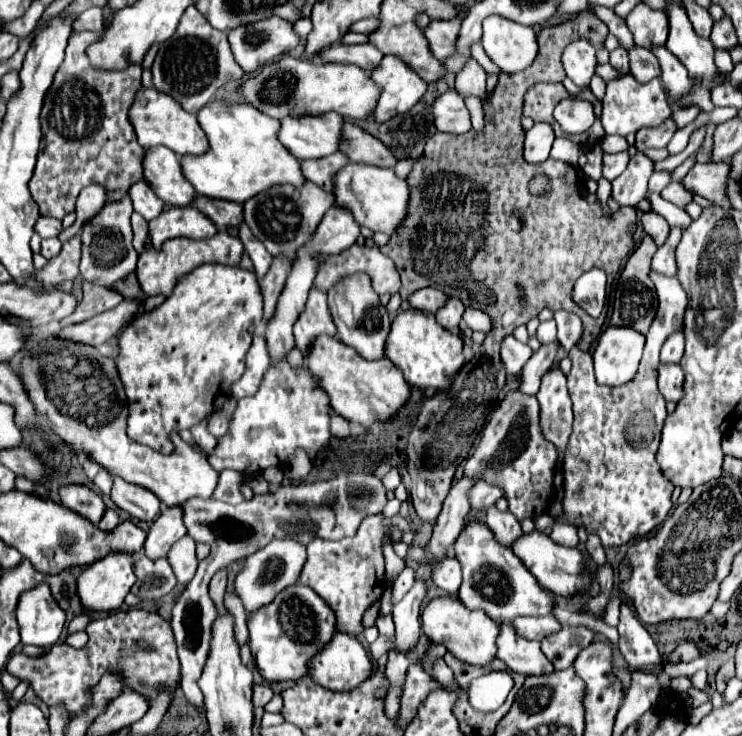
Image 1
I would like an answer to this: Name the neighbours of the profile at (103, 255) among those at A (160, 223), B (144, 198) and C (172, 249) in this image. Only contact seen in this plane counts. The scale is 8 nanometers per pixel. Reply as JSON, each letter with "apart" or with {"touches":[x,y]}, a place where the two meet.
{"A":"apart","B":{"touches":[131,202]},"C":{"touches":[136,263]}}

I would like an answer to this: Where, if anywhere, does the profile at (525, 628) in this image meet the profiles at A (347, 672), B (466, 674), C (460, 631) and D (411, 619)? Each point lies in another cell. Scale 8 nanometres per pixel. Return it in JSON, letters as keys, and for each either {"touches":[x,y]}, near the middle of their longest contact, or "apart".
{"A":"apart","B":"apart","C":"apart","D":"apart"}

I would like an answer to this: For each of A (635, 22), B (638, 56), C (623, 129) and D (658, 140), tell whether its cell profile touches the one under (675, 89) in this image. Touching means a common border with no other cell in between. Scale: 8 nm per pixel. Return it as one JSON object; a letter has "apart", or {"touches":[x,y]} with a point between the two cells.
{"A":{"touches":[658,44]},"B":{"touches":[658,62]},"C":{"touches":[664,90]},"D":"apart"}

